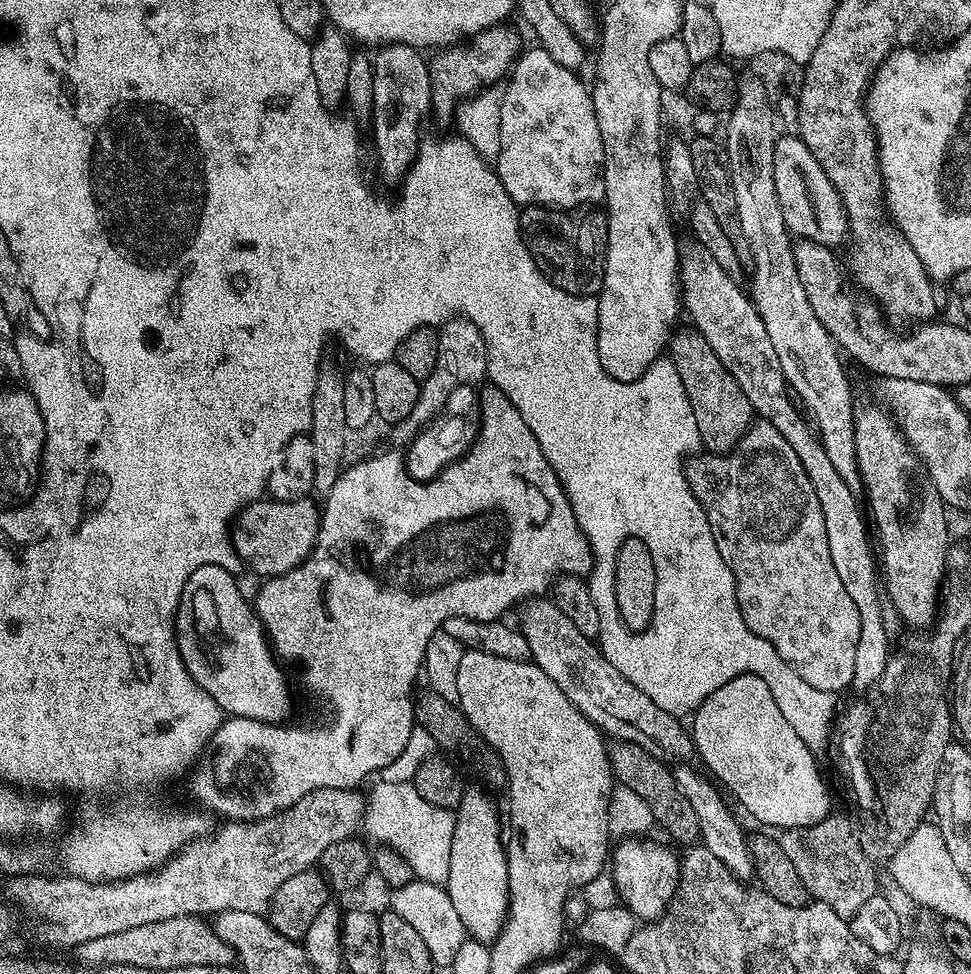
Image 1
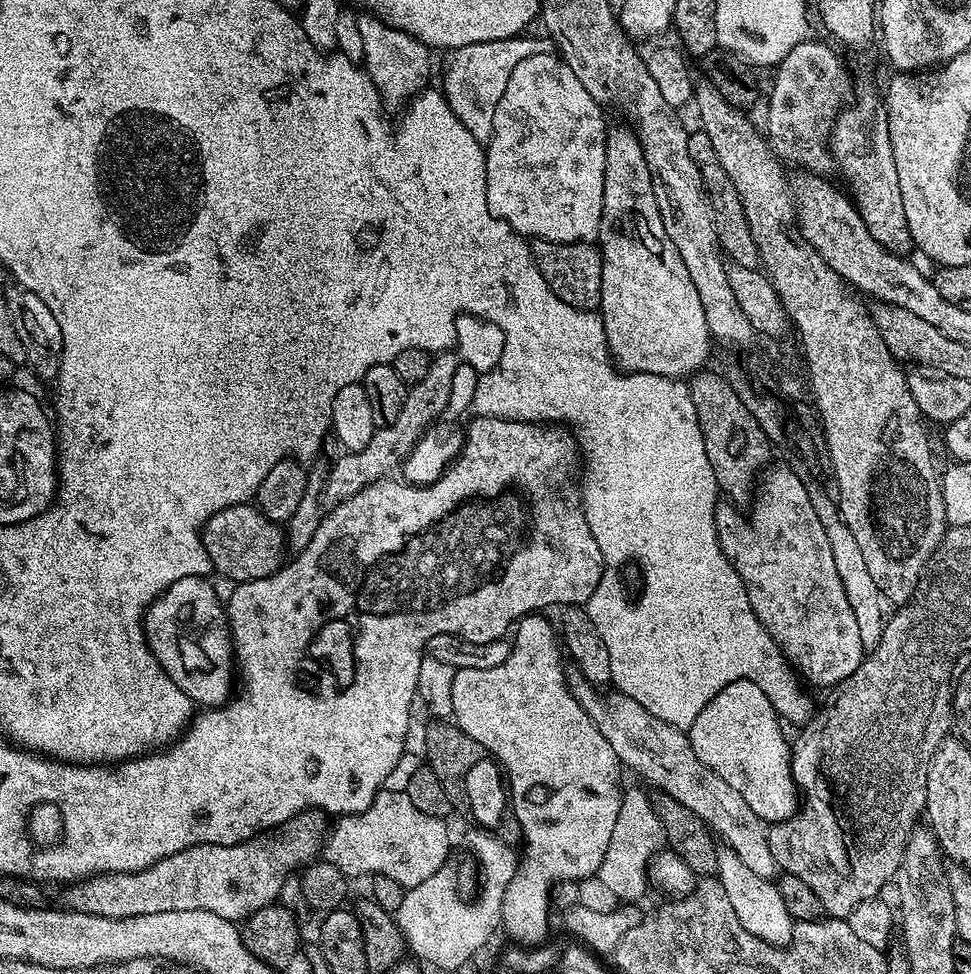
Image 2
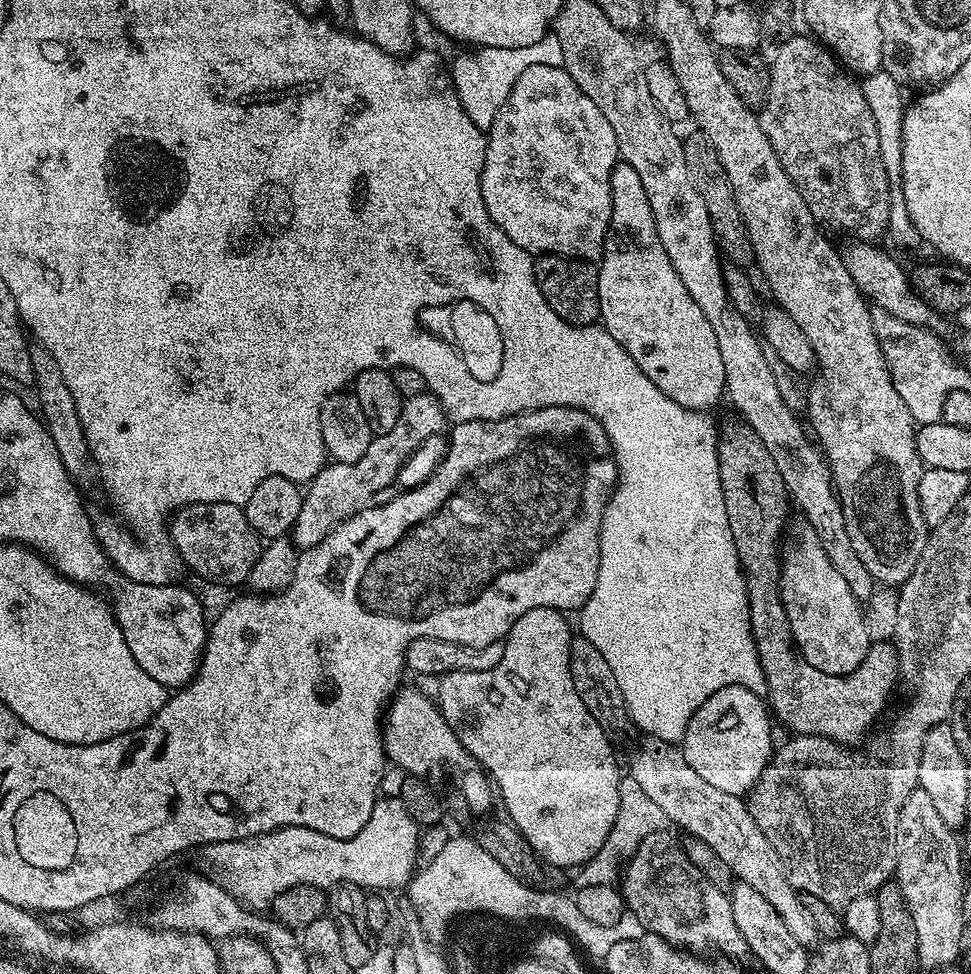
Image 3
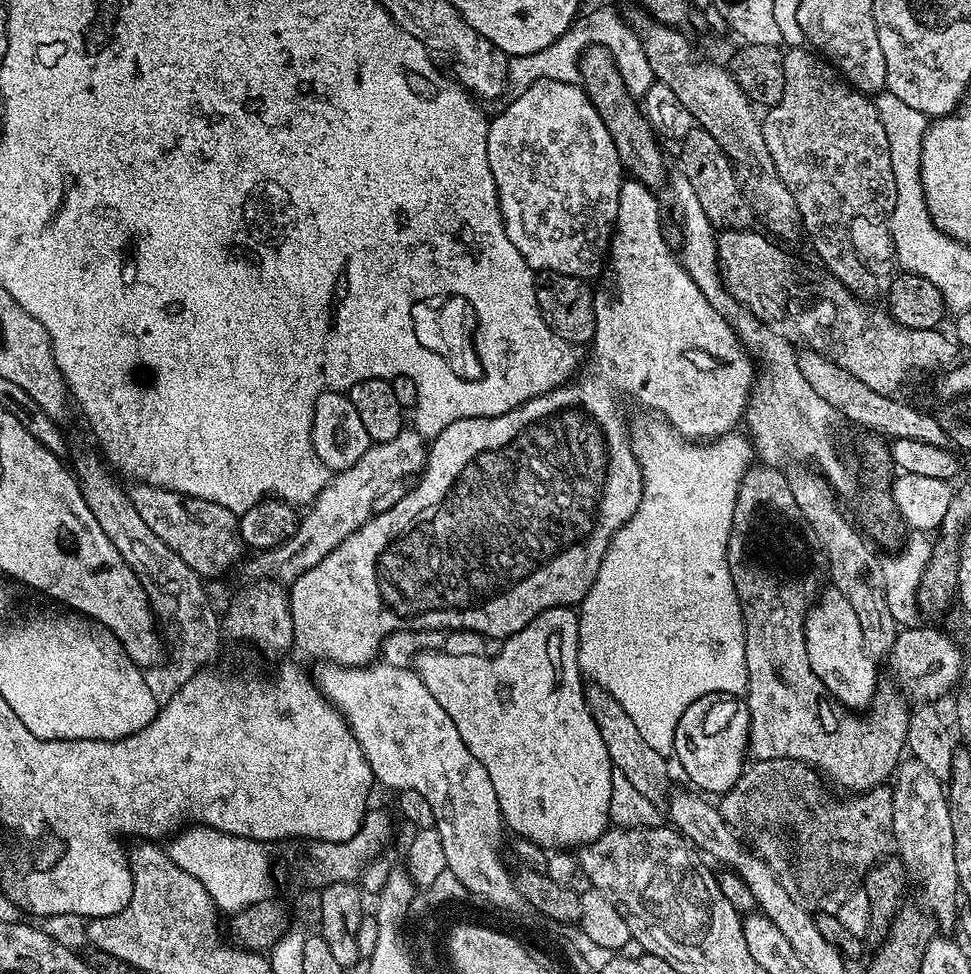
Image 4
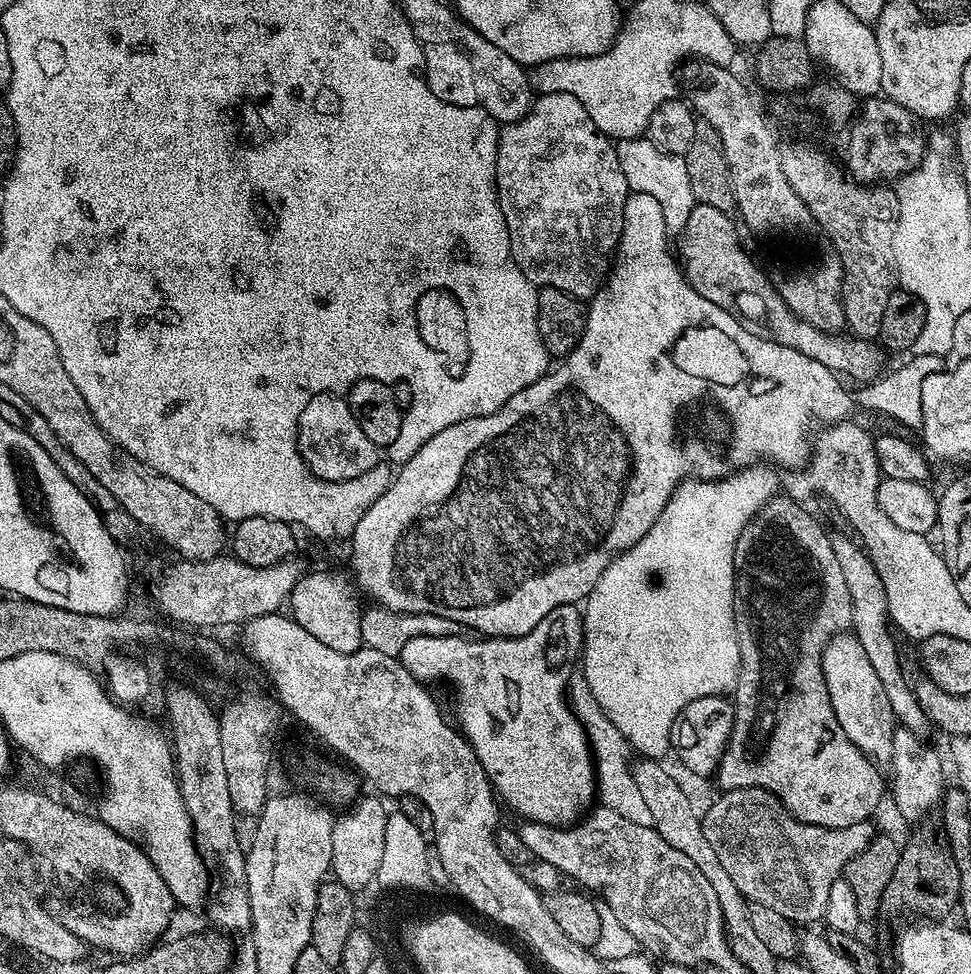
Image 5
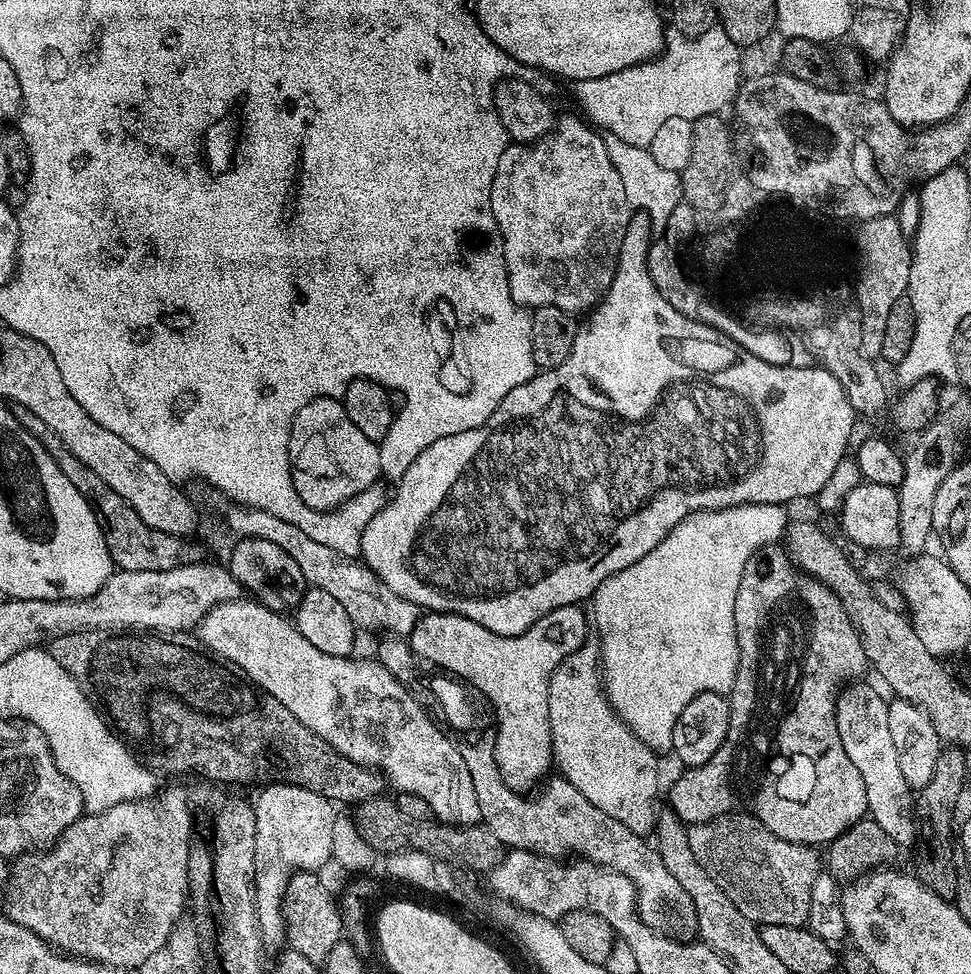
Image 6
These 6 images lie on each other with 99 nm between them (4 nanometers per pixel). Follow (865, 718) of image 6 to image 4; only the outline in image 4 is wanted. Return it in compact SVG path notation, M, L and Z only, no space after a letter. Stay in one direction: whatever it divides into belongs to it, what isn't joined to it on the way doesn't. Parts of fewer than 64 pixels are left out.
M834 586L825 587L816 603L808 609L808 616L804 620L804 633L810 670L818 674L818 678L837 704L843 704L849 710L867 709L878 691L877 661L866 650L862 625L854 615L850 602L846 602L844 595Z

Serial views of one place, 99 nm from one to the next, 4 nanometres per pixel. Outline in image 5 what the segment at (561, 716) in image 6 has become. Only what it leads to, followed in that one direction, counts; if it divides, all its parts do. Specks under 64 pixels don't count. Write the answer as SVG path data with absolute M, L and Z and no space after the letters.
M576 678L571 681L567 697L572 711L580 719L584 733L588 735L588 746L592 749L596 766L596 790L599 803L605 808L622 814L622 818L630 818L630 822L638 822L638 826L652 826L650 810L646 807L646 801L642 799L642 793L638 791L638 782L634 782L633 761L628 760L630 749L626 738L618 730L618 726L614 726L614 722L606 718L602 706L598 706L594 694L590 694L590 686L586 686L584 679Z

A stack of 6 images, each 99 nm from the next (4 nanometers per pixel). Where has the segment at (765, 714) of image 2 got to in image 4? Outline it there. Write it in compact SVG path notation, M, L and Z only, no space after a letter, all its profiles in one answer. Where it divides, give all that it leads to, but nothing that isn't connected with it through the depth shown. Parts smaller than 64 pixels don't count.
M715 692L691 704L686 714L682 714L682 722L678 722L678 730L674 734L674 760L688 775L689 782L693 784L689 785L704 794L729 792L746 767L744 756L748 752L749 730L747 699Z

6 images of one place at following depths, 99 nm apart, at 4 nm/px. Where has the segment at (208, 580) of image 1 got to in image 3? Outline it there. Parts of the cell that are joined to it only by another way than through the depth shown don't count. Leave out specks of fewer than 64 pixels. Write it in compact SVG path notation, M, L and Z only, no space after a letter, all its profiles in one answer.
M177 582L167 584L129 583L129 588L116 592L116 601L110 607L134 662L154 678L165 690L179 690L196 674L200 657L204 654L204 641L208 639L209 625L204 624L200 600L188 588Z

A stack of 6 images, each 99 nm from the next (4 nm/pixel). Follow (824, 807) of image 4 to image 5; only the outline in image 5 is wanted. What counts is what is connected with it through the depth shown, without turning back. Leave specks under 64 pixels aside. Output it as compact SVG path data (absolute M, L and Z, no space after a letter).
M743 788L720 794L708 809L703 809L702 823L706 842L710 842L714 854L718 854L722 862L722 870L726 870L744 899L770 906L774 914L782 914L782 918L797 926L808 924L811 920L823 921L826 901L830 898L830 886L843 877L850 858L862 854L874 835L873 825L868 822L845 828L823 828L796 820L784 811L780 801L765 788Z

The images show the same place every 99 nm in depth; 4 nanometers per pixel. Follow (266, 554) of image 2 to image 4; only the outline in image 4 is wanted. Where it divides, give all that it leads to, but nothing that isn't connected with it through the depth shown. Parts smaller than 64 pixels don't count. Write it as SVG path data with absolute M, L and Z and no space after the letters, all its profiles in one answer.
M133 483L130 495L134 510L144 519L146 526L190 566L202 578L220 576L232 568L232 563L240 556L242 541L237 513L226 510L218 502L206 502L202 498L183 496L181 492L155 488L149 484Z

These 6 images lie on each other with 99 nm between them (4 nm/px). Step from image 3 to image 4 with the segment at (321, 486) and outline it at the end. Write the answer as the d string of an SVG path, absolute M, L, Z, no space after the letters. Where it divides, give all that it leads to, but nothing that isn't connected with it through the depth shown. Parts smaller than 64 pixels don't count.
M405 430L398 434L398 438L390 438L390 442L382 442L381 444L373 444L366 450L366 454L362 454L362 458L358 458L358 462L354 462L354 466L350 466L346 470L335 473L329 479L327 486L322 490L322 494L318 494L318 498L313 500L308 512L299 517L294 534L286 542L282 542L271 550L264 550L259 553L257 560L252 560L248 564L248 572L252 578L271 578L279 580L281 584L291 585L293 580L298 579L302 574L306 574L306 570L314 570L314 566L318 566L318 562L322 562L322 558L326 558L326 554L330 554L330 550L337 548L342 541L350 538L350 534L354 534L354 530L358 530L365 524L368 519L377 511L380 499L391 490L395 484L403 482L407 476L415 477L417 473L423 469L428 459L429 445L426 443L425 437L419 436L414 430Z

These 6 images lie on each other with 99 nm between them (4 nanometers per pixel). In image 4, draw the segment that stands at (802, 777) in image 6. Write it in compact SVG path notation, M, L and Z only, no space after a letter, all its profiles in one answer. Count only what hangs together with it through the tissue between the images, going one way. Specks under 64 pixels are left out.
M752 466L744 473L738 486L738 498L734 502L732 533L728 539L728 565L742 610L746 638L746 699L750 714L748 752L754 754L756 760L802 760L815 768L817 773L825 777L828 775L834 783L852 788L848 790L881 787L895 773L896 765L905 755L910 704L904 701L903 694L894 685L881 683L866 711L857 714L843 704L837 704L818 674L810 670L804 620L822 591L822 564L810 526L806 518L802 518L802 510L798 510L794 503L788 476L780 468Z

